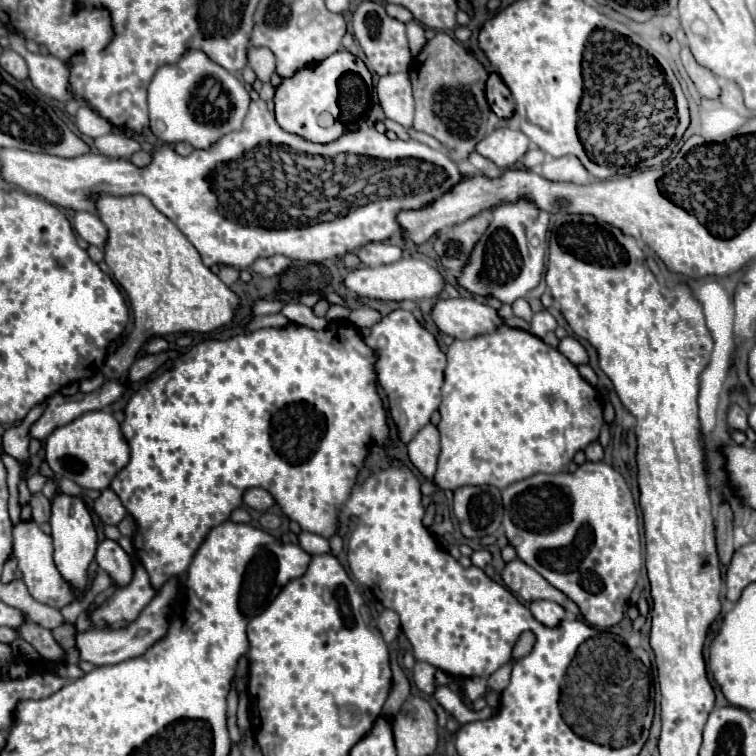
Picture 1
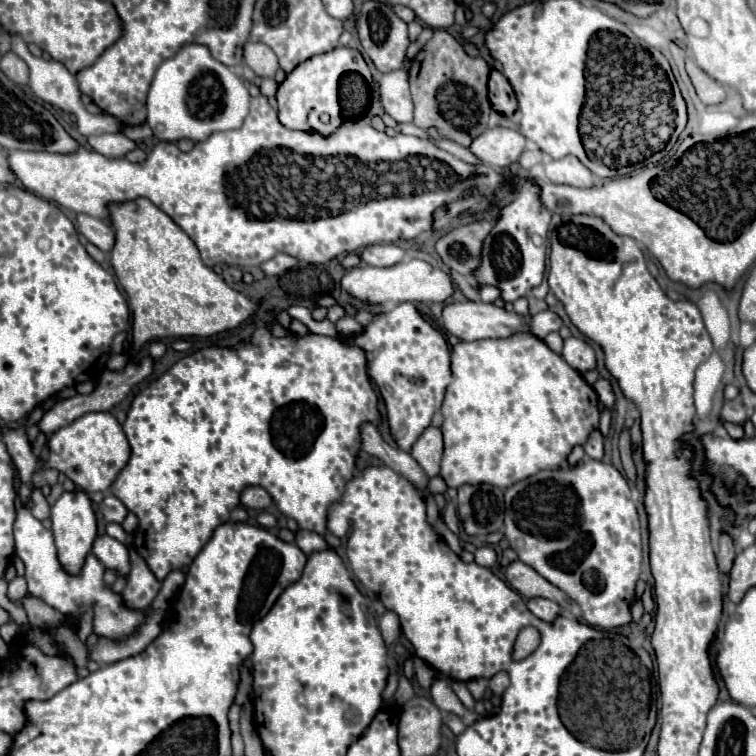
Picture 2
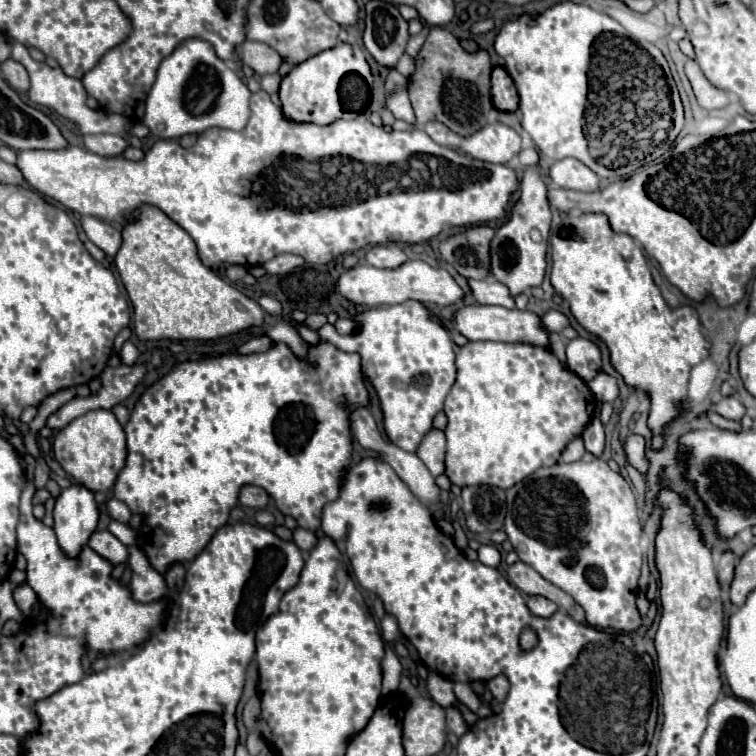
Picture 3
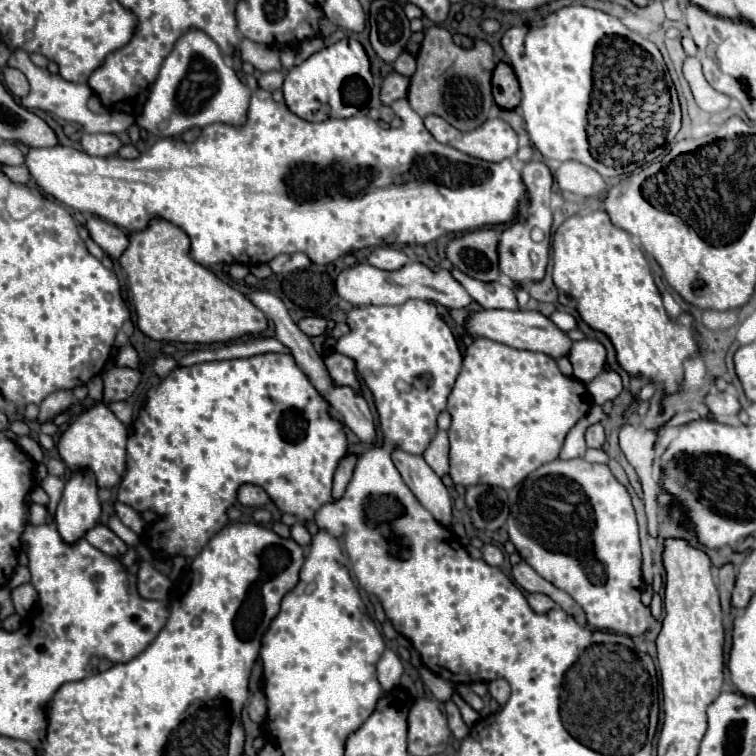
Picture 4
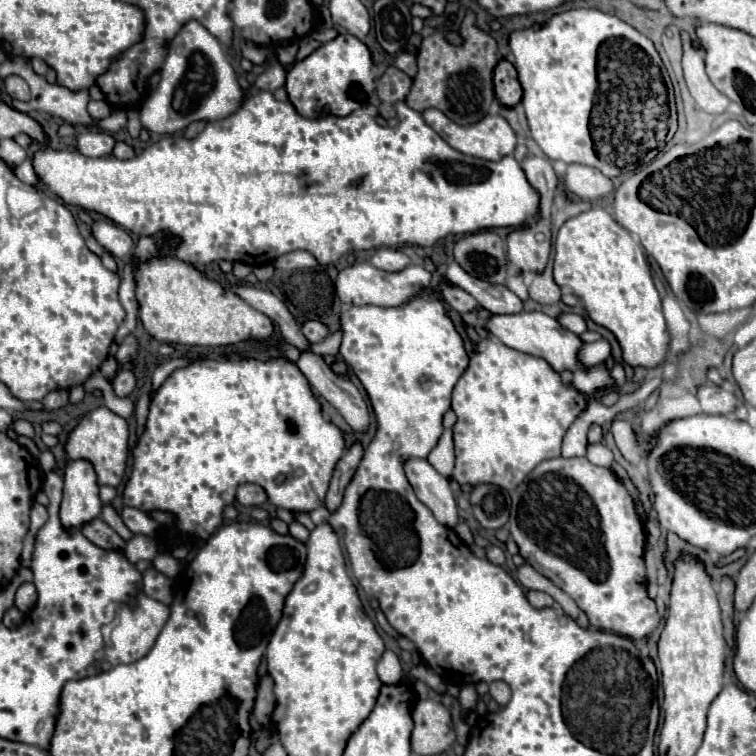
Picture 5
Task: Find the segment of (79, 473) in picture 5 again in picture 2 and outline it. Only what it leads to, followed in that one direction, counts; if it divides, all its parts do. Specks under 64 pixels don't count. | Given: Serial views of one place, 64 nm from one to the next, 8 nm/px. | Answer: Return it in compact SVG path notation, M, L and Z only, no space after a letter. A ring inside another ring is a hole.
M76 490L76 492L64 492L56 504L52 506L52 532L54 532L54 542L58 550L58 560L64 566L64 570L72 576L80 576L82 566L92 552L94 540L96 540L96 514L92 510L92 502L86 492Z

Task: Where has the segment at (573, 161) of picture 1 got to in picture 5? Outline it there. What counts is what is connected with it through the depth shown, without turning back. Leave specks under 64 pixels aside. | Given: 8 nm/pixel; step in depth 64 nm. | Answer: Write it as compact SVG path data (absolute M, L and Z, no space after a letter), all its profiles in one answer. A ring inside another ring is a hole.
M568 164L562 184L566 192L582 200L596 200L596 198L612 194L614 190L614 184L610 178L606 178L596 168L582 166L582 164Z

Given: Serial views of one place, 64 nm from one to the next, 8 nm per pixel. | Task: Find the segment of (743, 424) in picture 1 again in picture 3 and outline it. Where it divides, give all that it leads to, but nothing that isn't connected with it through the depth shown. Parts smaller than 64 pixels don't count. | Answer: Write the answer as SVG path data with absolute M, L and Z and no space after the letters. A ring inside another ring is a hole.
M728 396L728 398L718 398L714 404L716 412L728 420L742 420L742 416L746 414L742 402L736 396Z

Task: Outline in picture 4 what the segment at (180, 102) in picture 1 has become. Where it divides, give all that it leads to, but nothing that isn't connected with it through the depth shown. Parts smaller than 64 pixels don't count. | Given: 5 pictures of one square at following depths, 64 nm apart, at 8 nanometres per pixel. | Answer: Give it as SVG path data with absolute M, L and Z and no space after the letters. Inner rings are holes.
M190 30L174 44L174 50L164 60L136 124L160 138L180 136L190 128L204 128L216 122L240 128L246 124L248 104L250 88L224 64L216 42L200 30Z

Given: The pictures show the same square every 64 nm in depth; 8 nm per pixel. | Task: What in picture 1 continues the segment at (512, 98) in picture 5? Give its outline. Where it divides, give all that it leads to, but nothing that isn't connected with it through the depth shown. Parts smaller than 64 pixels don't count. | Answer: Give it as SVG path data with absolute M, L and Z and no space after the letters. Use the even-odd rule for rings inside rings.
M490 74L486 82L486 98L492 112L500 118L512 118L514 114L514 100L508 86L500 80L498 74Z

